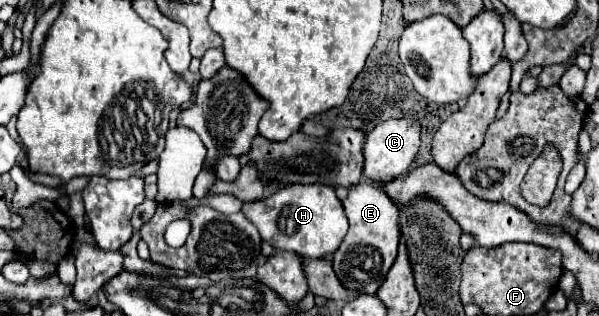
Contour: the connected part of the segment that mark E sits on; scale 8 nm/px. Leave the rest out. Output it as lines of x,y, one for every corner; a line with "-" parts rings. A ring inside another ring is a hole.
359,183
359,185
355,185
355,189
349,189
347,199
343,201
343,209
349,219
349,231
347,231
343,243
339,245
337,253
333,255
335,273
347,287
355,287
361,293
375,295
375,291
385,281
385,275
397,257
397,245
399,245
399,235
401,235
399,233
399,207
391,201
391,197
387,197
387,193
381,187
371,185
371,183
-
349,251
379,251
379,255
381,255
379,273
375,277
371,277
369,281
357,281
353,277
353,273
345,271
345,267
343,267
343,259

